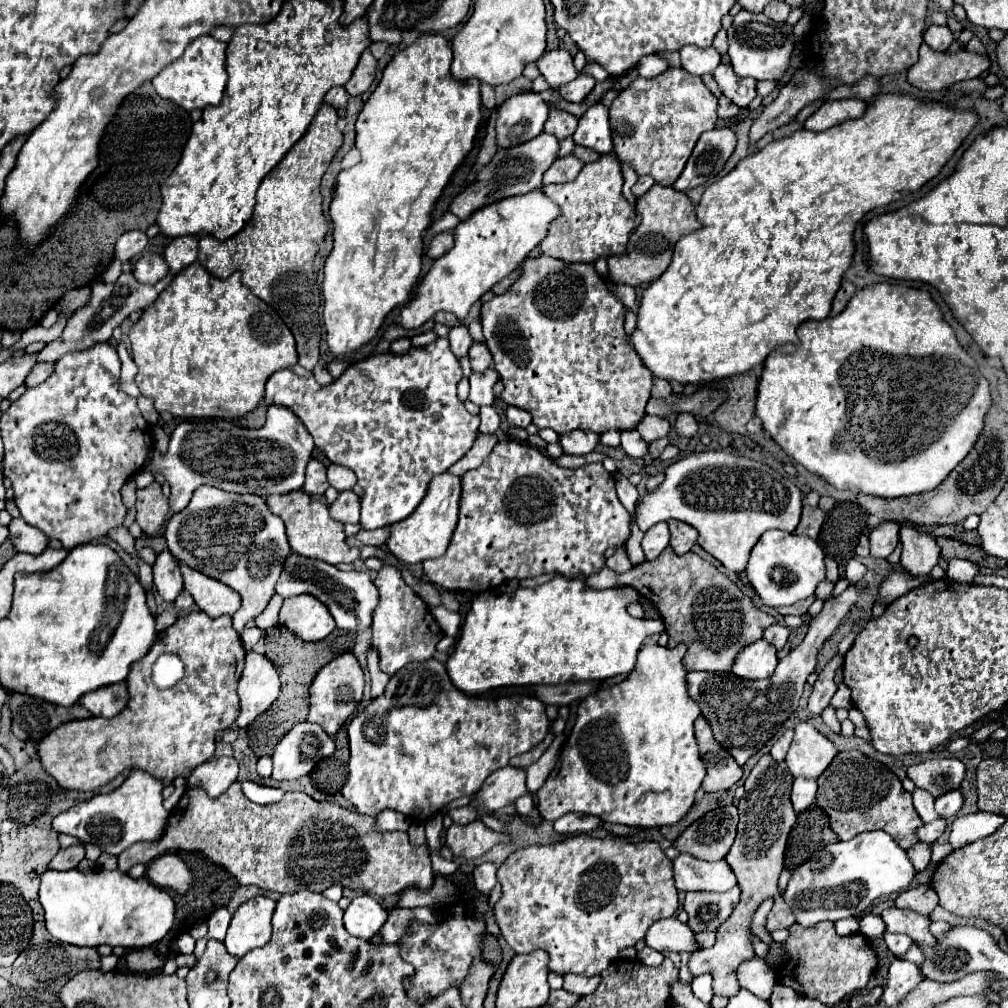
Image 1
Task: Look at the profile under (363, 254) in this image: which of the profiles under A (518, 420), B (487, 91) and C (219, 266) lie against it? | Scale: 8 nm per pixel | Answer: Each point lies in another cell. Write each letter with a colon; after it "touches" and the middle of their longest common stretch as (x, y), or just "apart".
A: apart
B: touches (480, 97)
C: touches (323, 306)

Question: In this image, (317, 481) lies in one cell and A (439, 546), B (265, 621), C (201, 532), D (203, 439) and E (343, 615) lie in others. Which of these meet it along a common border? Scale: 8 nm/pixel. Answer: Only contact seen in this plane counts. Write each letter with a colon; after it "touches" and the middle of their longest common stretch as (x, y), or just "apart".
A: apart
B: apart
C: apart
D: touches (304, 473)
E: apart

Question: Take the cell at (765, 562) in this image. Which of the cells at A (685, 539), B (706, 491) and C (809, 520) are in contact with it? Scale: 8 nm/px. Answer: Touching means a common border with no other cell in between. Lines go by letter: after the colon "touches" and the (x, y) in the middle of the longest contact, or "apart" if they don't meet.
A: apart
B: touches (762, 536)
C: touches (805, 536)

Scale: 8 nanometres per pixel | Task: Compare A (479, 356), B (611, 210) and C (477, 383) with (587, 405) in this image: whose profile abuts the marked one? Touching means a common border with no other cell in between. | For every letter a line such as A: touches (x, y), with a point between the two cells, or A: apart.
A: touches (490, 352)
B: touches (566, 261)
C: touches (497, 371)

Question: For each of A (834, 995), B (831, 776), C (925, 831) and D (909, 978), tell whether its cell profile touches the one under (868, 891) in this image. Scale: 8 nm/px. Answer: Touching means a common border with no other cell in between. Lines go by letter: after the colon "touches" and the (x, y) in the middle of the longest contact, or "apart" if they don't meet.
A: touches (815, 924)
B: touches (873, 830)
C: apart
D: apart

